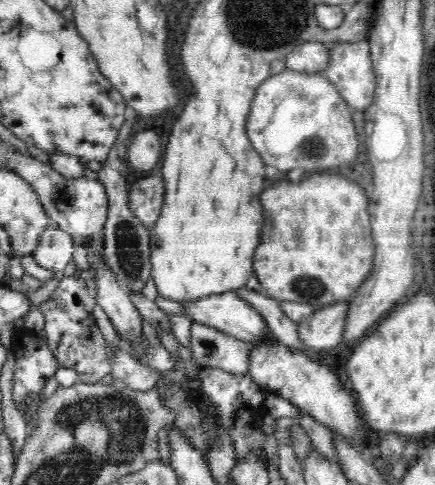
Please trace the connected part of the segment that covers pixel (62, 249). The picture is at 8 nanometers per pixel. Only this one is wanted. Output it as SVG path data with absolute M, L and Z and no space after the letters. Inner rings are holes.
M48 226L32 256L40 266L54 272L66 270L66 266L74 262L74 240L71 233L57 226Z

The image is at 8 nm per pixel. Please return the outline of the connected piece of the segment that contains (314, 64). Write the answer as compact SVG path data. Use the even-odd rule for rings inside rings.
M317 42L300 44L287 56L285 67L297 73L321 73L328 62L325 45Z

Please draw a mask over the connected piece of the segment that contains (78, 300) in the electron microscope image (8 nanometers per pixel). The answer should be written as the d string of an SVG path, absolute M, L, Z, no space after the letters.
M78 275L64 277L52 295L57 301L54 303L52 299L48 299L39 306L39 310L45 316L48 347L53 352L58 368L74 368L78 381L85 384L108 380L111 368L102 349L103 334L94 324L91 313L97 304L96 289L92 279L81 279Z

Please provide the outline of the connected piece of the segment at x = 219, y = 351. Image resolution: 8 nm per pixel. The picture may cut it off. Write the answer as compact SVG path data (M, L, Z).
M192 323L190 329L191 359L200 366L218 366L226 372L248 371L248 343L217 328Z

